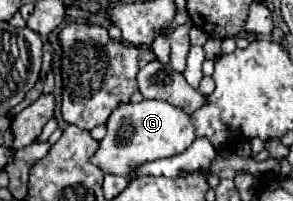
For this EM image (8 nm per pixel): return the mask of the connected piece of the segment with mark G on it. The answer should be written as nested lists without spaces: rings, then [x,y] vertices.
[[[142,100],[140,104],[120,104],[112,112],[106,126],[108,134],[100,142],[98,152],[92,156],[92,162],[106,174],[128,174],[134,166],[142,162],[182,154],[196,140],[190,116],[182,112],[182,108],[176,108],[164,100]]]

